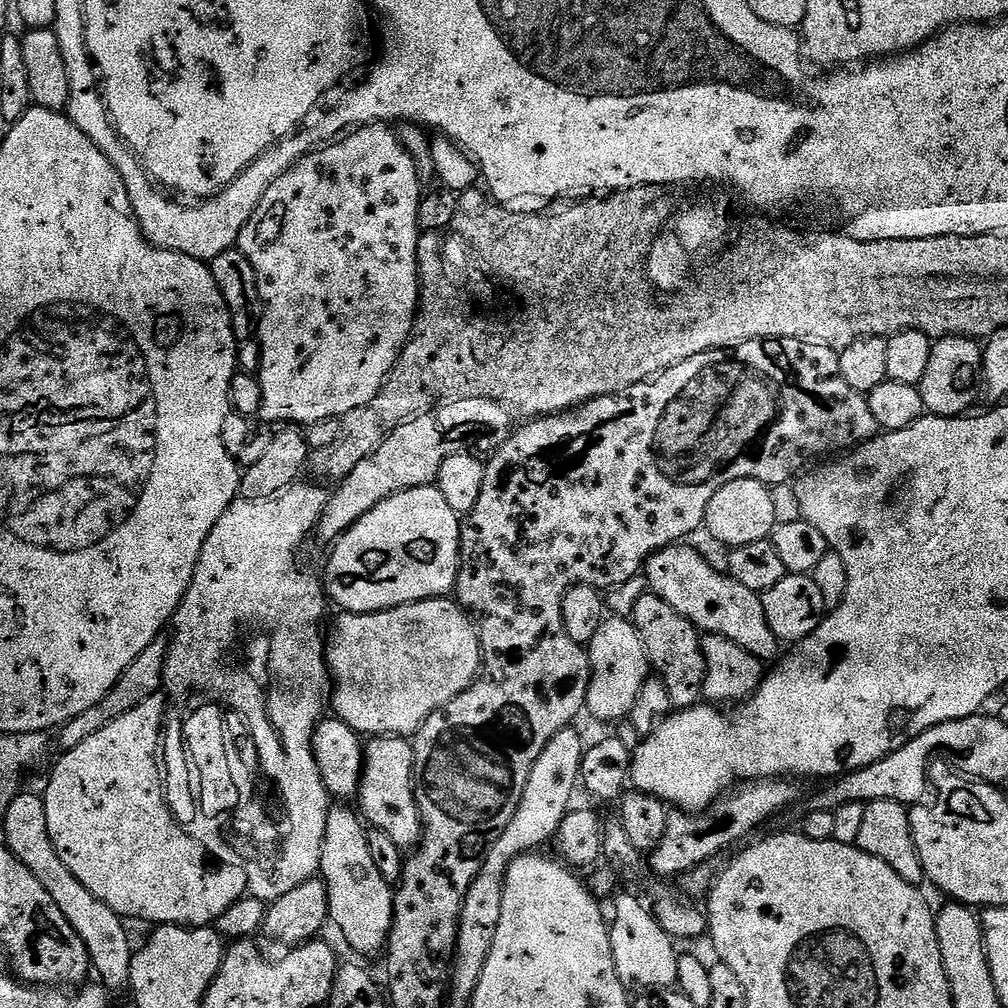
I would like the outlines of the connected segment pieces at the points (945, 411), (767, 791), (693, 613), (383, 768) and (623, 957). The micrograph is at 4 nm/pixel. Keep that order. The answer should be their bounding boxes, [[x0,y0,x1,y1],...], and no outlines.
[[918,336,982,418],[650,778,796,876],[646,542,778,661],[358,736,425,850],[610,896,678,990]]

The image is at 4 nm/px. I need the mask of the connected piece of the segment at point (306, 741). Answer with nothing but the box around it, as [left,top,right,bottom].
[164,483,330,904]

